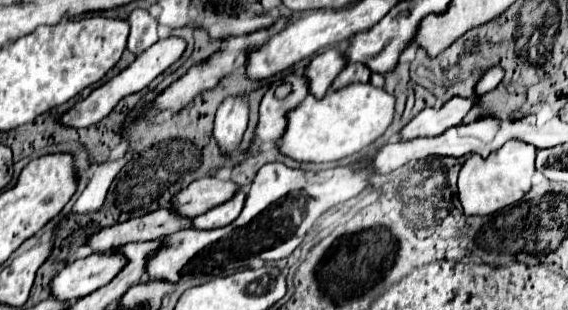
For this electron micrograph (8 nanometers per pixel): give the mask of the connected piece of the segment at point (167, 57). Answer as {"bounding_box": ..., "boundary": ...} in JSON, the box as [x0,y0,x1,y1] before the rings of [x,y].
{"bounding_box":[62,37,186,127],"boundary":[[[168,37],[168,39],[160,39],[158,43],[154,43],[150,49],[146,49],[142,55],[136,57],[136,61],[126,67],[124,71],[120,71],[116,77],[112,77],[110,81],[106,81],[102,87],[94,89],[84,101],[78,101],[72,109],[68,109],[68,113],[62,117],[62,123],[64,125],[70,125],[70,127],[90,127],[94,123],[98,123],[100,119],[104,119],[114,107],[116,103],[130,95],[130,93],[136,93],[136,91],[142,91],[150,81],[156,79],[156,75],[160,75],[164,69],[168,69],[176,59],[180,59],[182,51],[184,51],[186,43],[178,37]]]}

